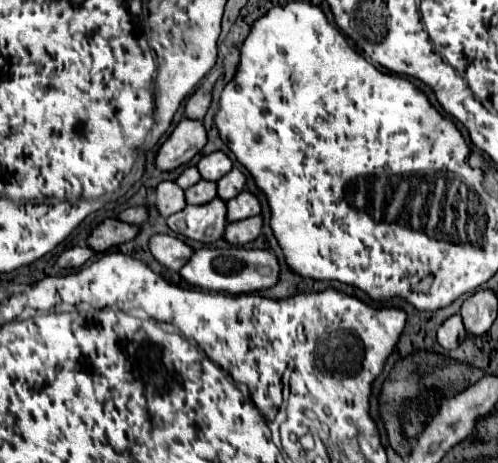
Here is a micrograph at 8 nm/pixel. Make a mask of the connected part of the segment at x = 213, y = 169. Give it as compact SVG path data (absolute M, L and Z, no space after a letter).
M215 151L215 153L203 155L201 161L197 163L197 167L199 167L199 173L203 179L219 181L233 167L233 163L223 151Z

